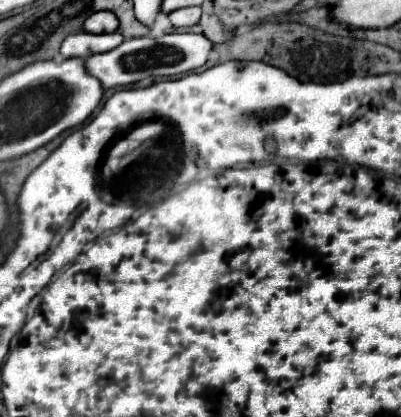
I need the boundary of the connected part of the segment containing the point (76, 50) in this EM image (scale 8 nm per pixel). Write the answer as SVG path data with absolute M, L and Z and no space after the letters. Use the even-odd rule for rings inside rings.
M114 31L114 33L100 33L100 35L94 35L94 33L74 33L74 35L68 35L60 47L60 55L64 59L68 57L80 57L80 59L86 59L94 53L104 53L108 49L116 49L120 43L124 41L124 37Z

